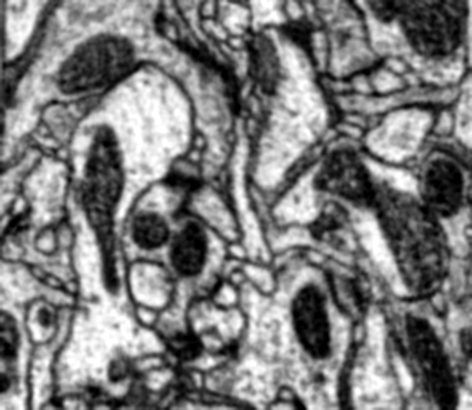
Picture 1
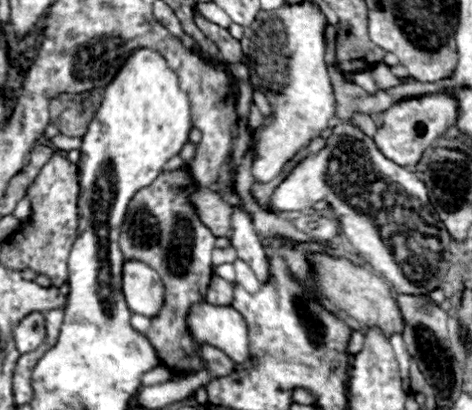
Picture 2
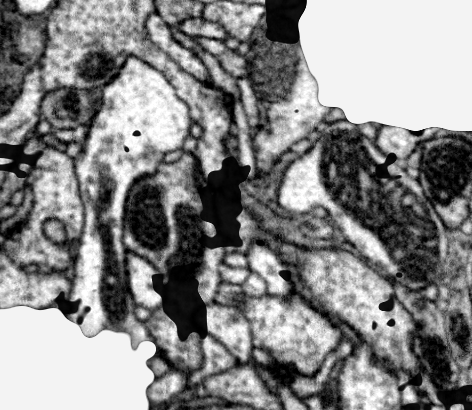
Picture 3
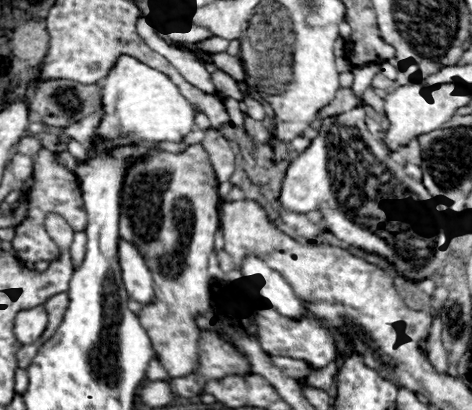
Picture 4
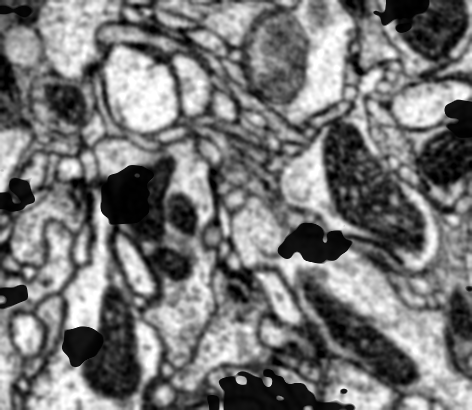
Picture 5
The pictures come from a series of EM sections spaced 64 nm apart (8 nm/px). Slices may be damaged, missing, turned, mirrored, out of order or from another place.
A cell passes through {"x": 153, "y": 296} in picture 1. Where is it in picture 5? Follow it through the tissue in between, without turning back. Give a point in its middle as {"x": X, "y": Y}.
{"x": 141, "y": 279}

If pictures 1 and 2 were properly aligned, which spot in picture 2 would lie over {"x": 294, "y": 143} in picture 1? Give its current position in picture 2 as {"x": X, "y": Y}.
{"x": 299, "y": 136}

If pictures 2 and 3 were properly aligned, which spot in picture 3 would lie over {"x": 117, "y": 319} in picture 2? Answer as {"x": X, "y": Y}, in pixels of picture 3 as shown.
{"x": 121, "y": 315}

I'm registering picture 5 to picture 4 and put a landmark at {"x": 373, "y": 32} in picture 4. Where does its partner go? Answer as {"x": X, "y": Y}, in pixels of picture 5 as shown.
{"x": 378, "y": 40}

